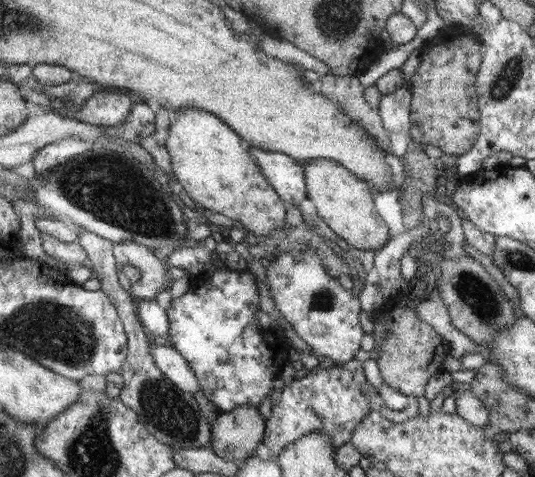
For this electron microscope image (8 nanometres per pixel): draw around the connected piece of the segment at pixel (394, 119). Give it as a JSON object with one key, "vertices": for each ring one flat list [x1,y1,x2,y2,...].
{"vertices":[[409,86,398,87,393,93,383,95,378,106,378,114,383,128,388,132,410,132,410,103,412,93]]}

